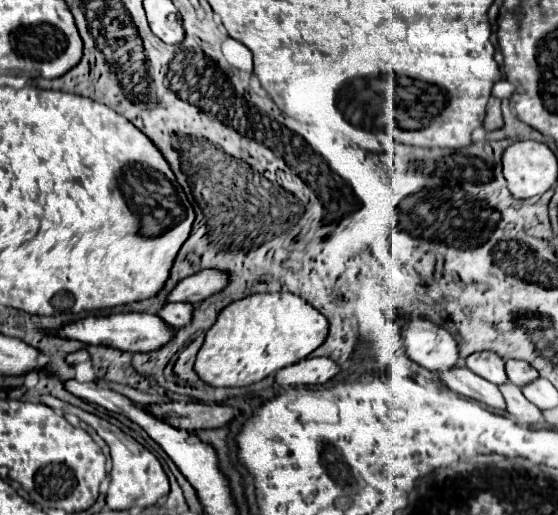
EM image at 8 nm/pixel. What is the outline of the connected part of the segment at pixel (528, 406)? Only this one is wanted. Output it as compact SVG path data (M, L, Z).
M512 382L500 386L500 392L506 400L506 410L520 422L520 424L526 424L526 426L534 426L538 422L542 422L542 410L536 408L532 402L528 402L524 398L524 394L520 392L520 388Z

